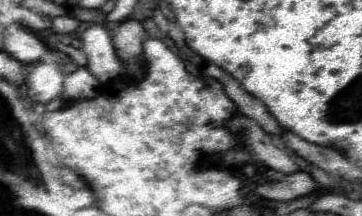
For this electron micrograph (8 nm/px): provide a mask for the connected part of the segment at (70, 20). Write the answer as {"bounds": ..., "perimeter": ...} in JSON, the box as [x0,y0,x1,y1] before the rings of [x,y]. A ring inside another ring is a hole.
{"bounds":[51,16,79,34],"perimeter":[[[57,16],[51,18],[51,26],[57,34],[71,34],[79,26],[79,20],[75,20],[73,16]]]}

